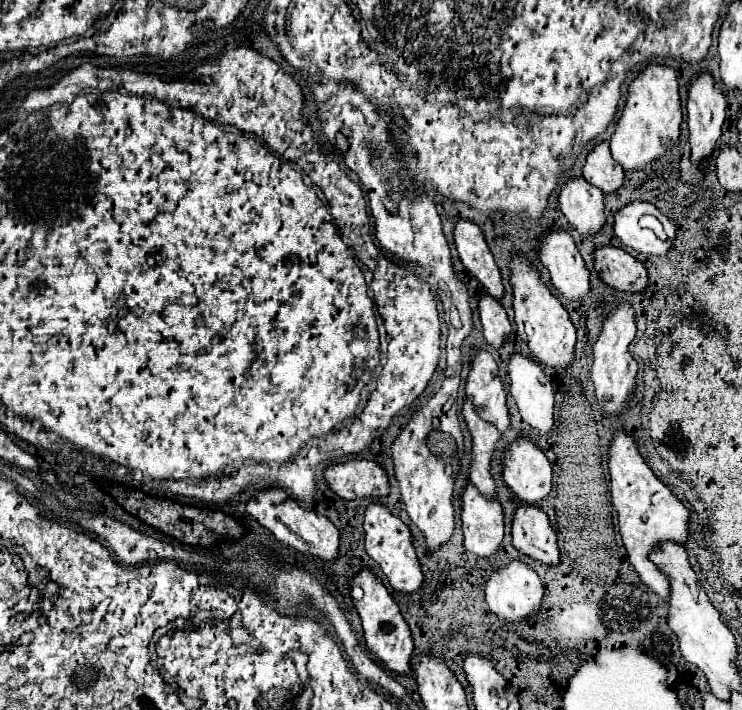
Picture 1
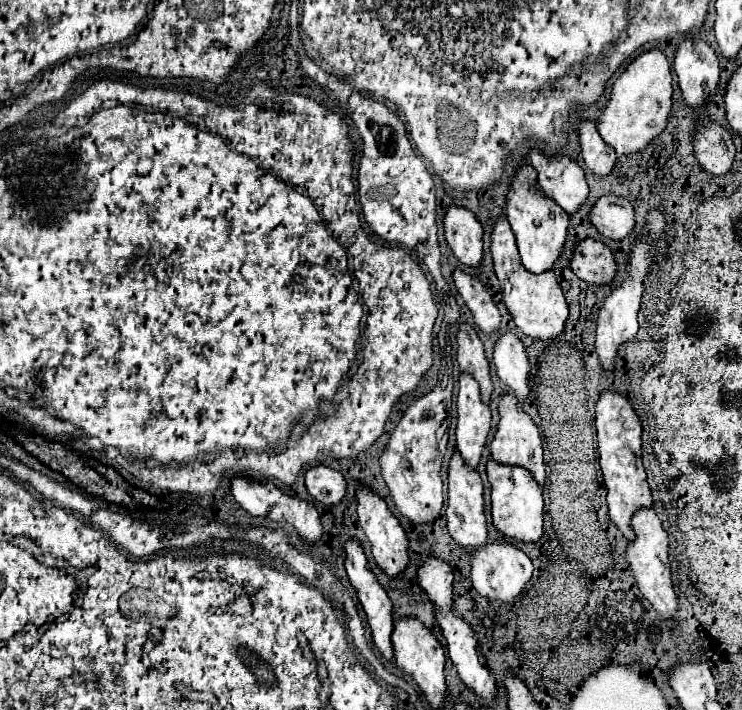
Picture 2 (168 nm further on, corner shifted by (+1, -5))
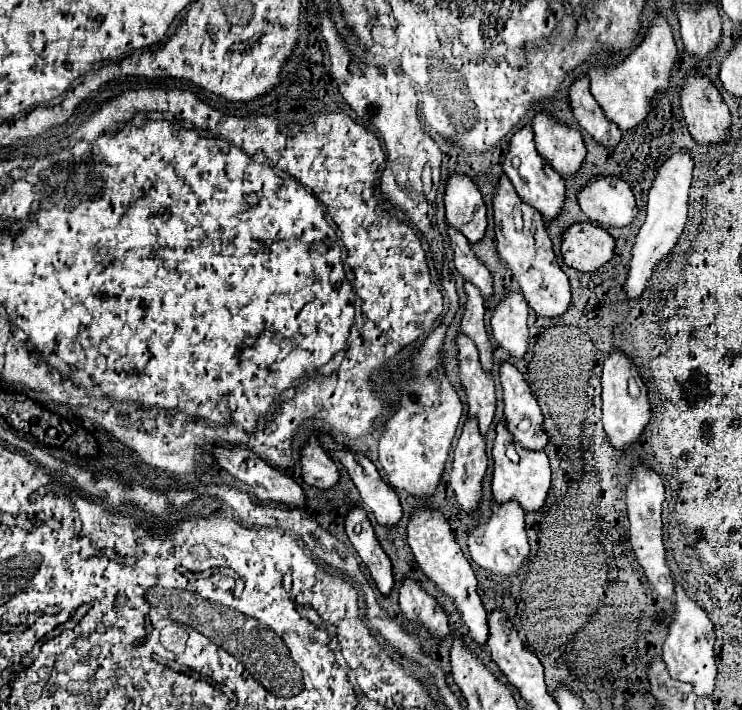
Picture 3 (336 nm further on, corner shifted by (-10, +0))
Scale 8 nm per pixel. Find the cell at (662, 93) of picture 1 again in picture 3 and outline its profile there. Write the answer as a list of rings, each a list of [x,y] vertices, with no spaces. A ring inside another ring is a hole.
[[[662,12],[650,22],[642,42],[618,64],[596,66],[590,70],[590,92],[596,102],[602,106],[606,116],[618,124],[620,130],[630,130],[638,126],[648,110],[652,108],[652,98],[656,92],[664,92],[668,88],[670,70],[676,60],[676,44],[672,38],[672,28]]]

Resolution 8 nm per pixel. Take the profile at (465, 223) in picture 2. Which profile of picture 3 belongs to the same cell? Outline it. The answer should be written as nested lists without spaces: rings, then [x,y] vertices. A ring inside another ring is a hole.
[[[450,174],[444,192],[446,222],[460,230],[470,244],[478,242],[486,230],[486,206],[480,190],[466,174]]]

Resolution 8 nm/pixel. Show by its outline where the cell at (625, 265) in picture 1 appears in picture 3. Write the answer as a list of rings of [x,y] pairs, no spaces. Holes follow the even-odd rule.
[[[580,222],[564,232],[560,250],[570,268],[594,272],[614,256],[614,238],[594,222]]]

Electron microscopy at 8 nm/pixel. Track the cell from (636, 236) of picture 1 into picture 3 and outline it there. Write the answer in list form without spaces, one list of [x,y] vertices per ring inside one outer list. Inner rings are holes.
[[[594,176],[576,196],[582,212],[600,226],[626,226],[638,214],[634,194],[620,178]]]

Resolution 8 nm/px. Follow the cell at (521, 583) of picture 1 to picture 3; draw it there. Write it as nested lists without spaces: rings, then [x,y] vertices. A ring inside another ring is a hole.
[[[492,500],[490,518],[484,524],[478,524],[468,530],[468,550],[470,550],[472,560],[478,566],[494,574],[512,574],[518,568],[522,568],[522,564],[530,556],[530,544],[528,544],[528,536],[524,530],[522,506],[516,500],[508,500],[502,504]]]

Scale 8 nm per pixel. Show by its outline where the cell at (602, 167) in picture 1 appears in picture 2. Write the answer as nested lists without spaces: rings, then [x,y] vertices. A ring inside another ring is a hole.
[[[591,121],[579,123],[579,135],[581,135],[581,149],[583,149],[581,155],[585,159],[587,169],[599,177],[607,177],[617,161],[615,151],[609,145],[605,145],[595,123]]]

